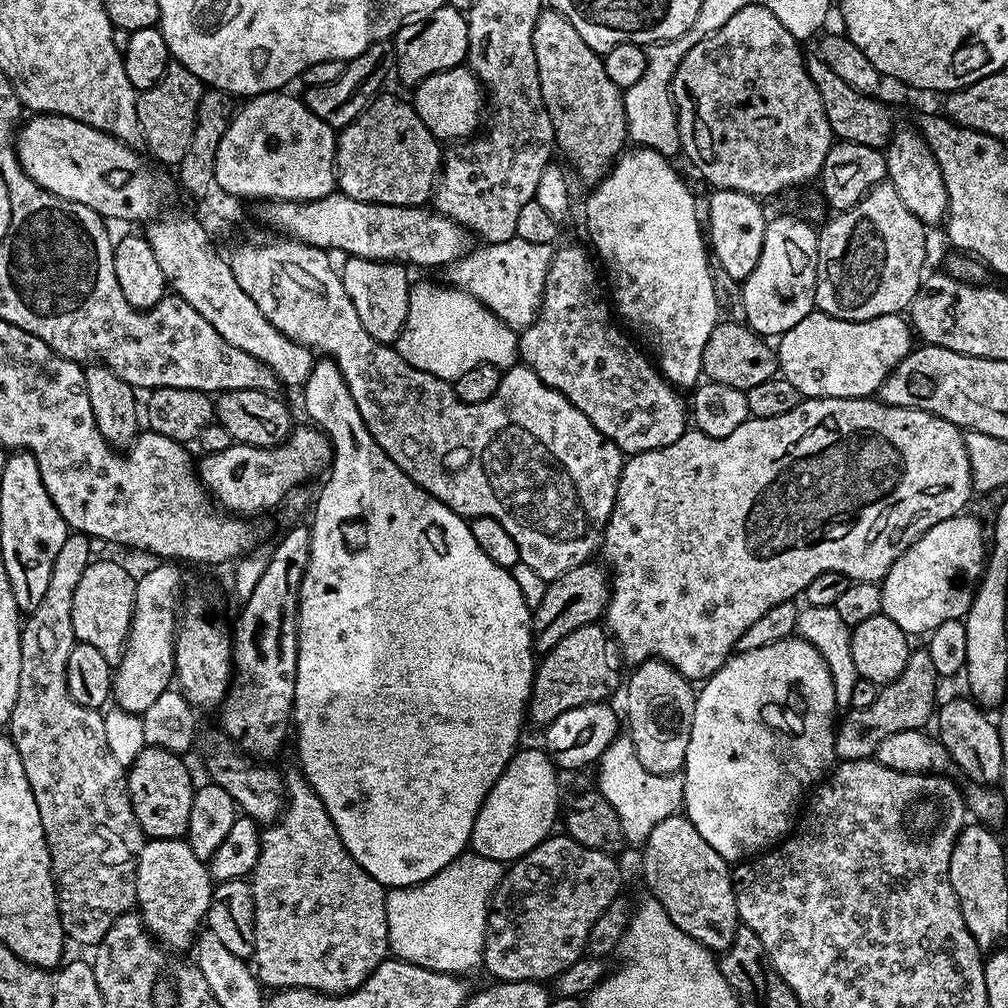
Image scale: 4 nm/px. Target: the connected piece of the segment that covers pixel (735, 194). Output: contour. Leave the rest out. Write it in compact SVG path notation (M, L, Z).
M715 189L708 200L708 216L706 212L706 238L710 250L716 255L722 267L732 278L743 282L750 274L754 274L754 266L758 266L758 258L762 258L762 242L766 238L766 226L769 217L764 216L764 208L759 199L738 190Z

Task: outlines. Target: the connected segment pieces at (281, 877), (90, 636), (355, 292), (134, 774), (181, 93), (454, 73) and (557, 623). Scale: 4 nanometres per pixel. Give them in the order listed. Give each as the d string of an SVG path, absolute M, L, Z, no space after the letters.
M293 770L292 773L286 776L286 803L280 819L274 824L267 825L260 833L260 853L258 854L258 862L250 873L250 883L252 886L252 897L256 903L254 950L252 951L251 959L254 961L256 978L265 989L309 988L315 992L326 992L329 994L352 992L358 986L362 986L362 982L366 982L366 978L370 978L370 974L382 961L389 959L386 889L373 876L366 874L366 870L362 870L362 866L346 850L346 846L342 842L342 838L338 834L330 814L326 810L322 798L318 798L318 794L308 785L307 778L299 770Z
M96 558L86 566L86 570L82 570L78 590L74 590L72 629L77 641L94 646L94 650L99 650L102 658L106 658L106 662L113 666L119 664L124 643L128 640L136 601L136 581L137 577L131 576L122 565Z
M348 256L345 261L344 268L342 264L339 269L340 277L346 286L346 294L350 294L350 302L354 302L354 310L358 310L358 319L362 321L366 334L379 344L395 345L406 322L409 269L399 262L367 260L361 256Z
M146 746L132 767L127 769L132 809L145 837L153 840L179 840L187 837L194 783L182 761L179 755Z
M169 62L160 81L137 95L136 109L140 129L144 135L143 147L148 148L147 155L153 161L156 159L160 164L172 166L179 166L183 162L186 149L190 146L191 135L194 134L199 100L205 89L205 85L201 84L194 74L190 74L186 66Z
M467 66L447 68L438 74L430 74L430 78L426 78L421 84L415 85L414 92L416 92L414 107L418 118L422 118L422 122L426 122L426 126L436 135L437 140L441 142L460 142L471 137L477 131L475 128L480 124L480 111L483 108L485 111L486 108L486 93L479 78L471 68Z
M579 564L574 566L574 570L566 570L566 574L562 574L557 580L547 581L542 602L532 609L532 642L537 653L550 651L558 642L562 642L562 638L566 638L566 634L587 624L597 623L607 613L610 576L597 564Z

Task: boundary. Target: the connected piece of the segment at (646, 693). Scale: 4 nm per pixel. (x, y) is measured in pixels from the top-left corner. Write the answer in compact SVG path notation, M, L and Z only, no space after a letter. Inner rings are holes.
M659 658L644 660L631 669L632 677L628 680L628 728L638 754L638 762L650 774L663 776L677 775L686 762L686 746L690 742L690 726L694 722L694 706L697 693L685 676L678 674L671 666Z

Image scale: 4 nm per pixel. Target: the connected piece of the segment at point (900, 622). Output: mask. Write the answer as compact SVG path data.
M968 515L951 516L938 526L930 526L885 574L880 584L882 613L905 634L931 634L942 622L959 620L967 614L986 559L985 525L983 528Z

